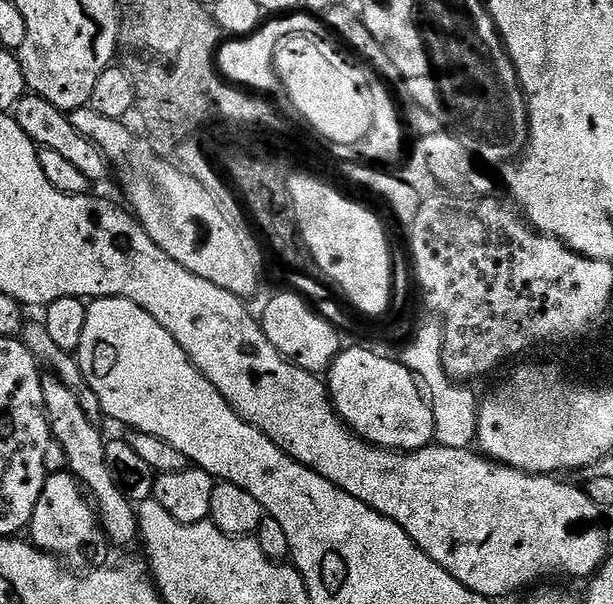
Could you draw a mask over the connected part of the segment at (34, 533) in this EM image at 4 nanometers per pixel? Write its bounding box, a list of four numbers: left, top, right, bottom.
[27,471,103,559]

